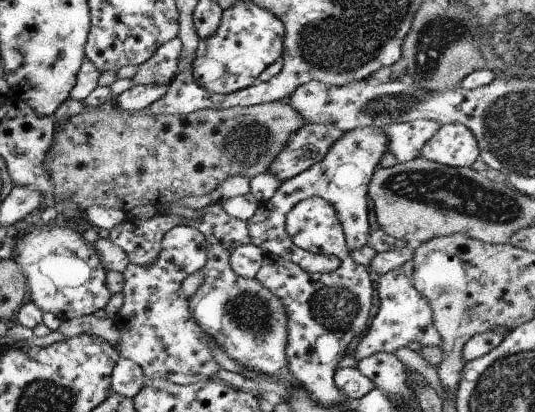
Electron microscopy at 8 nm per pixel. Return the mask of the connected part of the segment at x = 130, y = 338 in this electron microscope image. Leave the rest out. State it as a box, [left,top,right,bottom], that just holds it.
[113,226,221,386]

